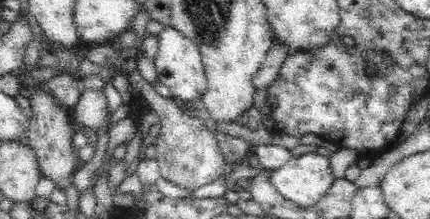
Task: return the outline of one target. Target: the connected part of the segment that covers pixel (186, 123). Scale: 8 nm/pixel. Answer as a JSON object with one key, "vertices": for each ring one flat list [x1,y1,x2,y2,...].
{"vertices":[[132,72,126,77,133,89,152,106,152,111,155,110,161,115,159,135,154,143,157,149,155,159,158,162,160,177,164,181,170,181,180,189,194,190,200,185,212,183,226,172,224,154,217,145,214,134,206,130,200,119,183,115,173,97,160,96,138,72]]}

